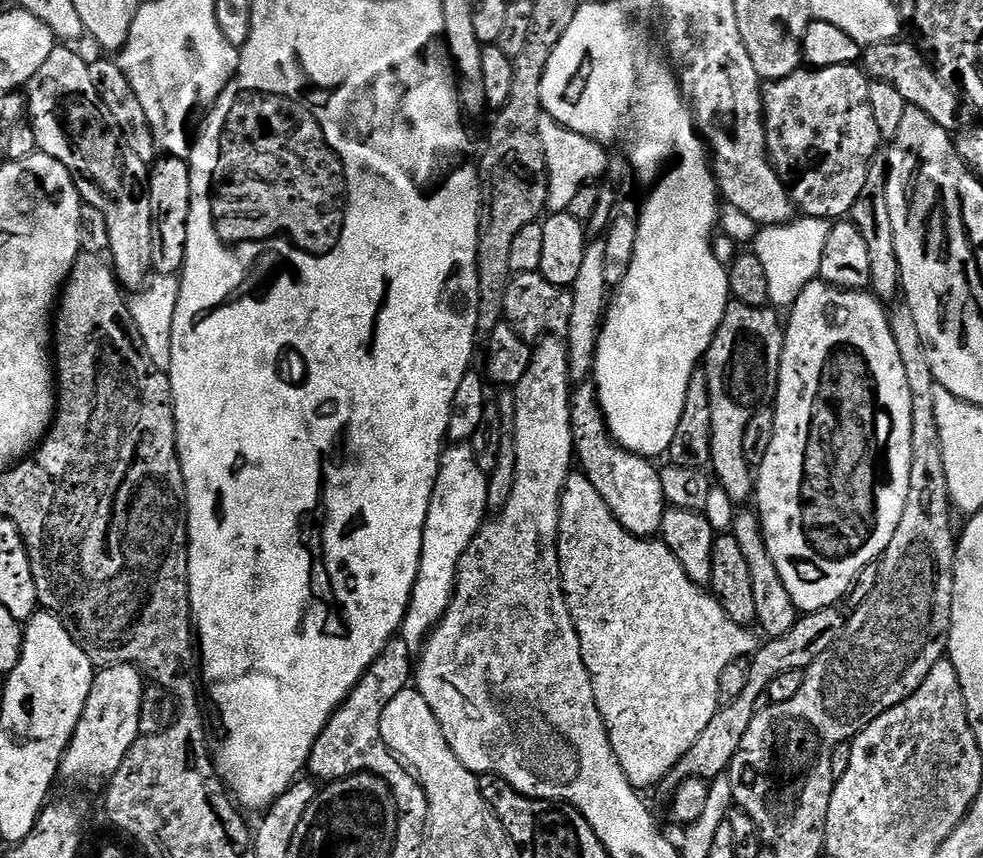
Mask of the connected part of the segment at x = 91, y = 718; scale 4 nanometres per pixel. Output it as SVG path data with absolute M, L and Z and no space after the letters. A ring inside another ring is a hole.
M109 664L101 667L92 677L90 694L86 698L86 706L82 710L82 718L78 718L78 726L74 730L68 749L60 759L59 779L69 780L72 784L96 784L107 781L122 766L122 758L134 746L140 736L138 726L138 710L142 710L142 698L146 687L145 677L134 664Z

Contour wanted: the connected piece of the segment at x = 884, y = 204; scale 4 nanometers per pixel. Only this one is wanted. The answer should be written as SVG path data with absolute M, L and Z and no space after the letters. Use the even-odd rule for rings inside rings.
M877 158L872 161L866 174L866 182L862 185L862 194L858 194L858 202L854 202L850 219L858 230L862 230L862 238L870 253L871 293L881 302L895 301L901 295L900 267L898 266L898 250L894 250L894 226L890 222L890 202L888 201L888 161Z

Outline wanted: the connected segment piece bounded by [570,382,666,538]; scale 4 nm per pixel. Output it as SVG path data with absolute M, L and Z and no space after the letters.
M577 383L572 388L570 426L575 459L614 518L618 518L620 525L630 534L655 537L666 511L660 468L652 465L655 463L649 457L634 454L612 439L608 423L604 421L604 412L600 408L600 399L596 397L595 383Z

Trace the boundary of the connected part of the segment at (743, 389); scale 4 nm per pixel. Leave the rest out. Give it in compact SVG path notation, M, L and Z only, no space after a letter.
M729 303L724 320L708 348L706 371L710 386L710 414L712 415L711 475L715 483L737 506L753 499L756 491L754 468L743 454L747 427L760 408L775 397L780 381L780 359L784 349L782 320L771 307L755 308Z

